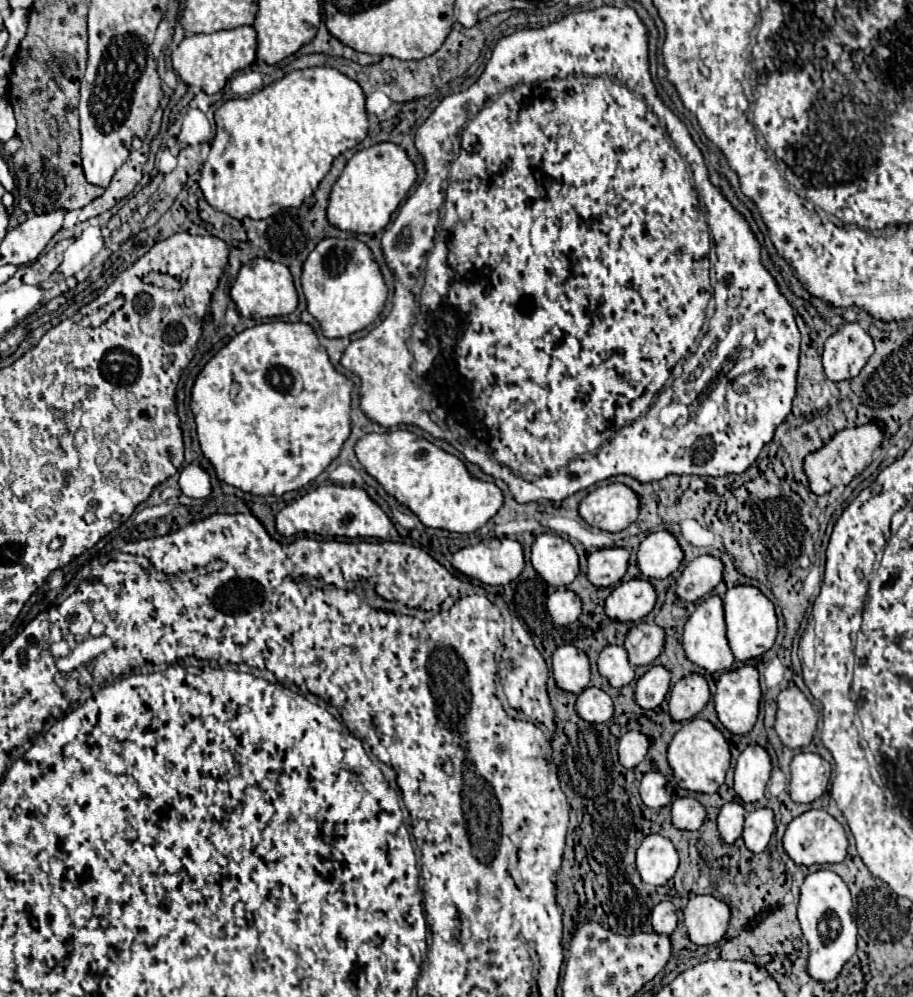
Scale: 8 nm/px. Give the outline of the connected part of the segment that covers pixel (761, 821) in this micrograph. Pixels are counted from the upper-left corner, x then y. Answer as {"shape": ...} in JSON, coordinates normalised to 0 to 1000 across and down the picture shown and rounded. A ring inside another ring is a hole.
{"shape":[[[832,809],[832,811],[826,811],[824,815],[817,815],[817,829],[815,829],[813,842],[821,854],[832,856],[839,852],[848,831],[850,831],[848,813],[841,809]]]}

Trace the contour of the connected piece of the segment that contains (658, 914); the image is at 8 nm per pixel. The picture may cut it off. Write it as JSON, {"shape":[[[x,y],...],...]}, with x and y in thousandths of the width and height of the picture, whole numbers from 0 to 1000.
{"shape":[[[725,904],[716,910],[714,930],[719,936],[734,938],[740,932],[740,926],[743,926],[743,918],[740,918],[740,910],[736,908],[736,904]]]}

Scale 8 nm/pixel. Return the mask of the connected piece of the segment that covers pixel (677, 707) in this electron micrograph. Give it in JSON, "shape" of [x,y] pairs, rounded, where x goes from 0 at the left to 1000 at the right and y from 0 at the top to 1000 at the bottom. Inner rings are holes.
{"shape":[[[767,675],[747,679],[734,695],[734,717],[740,723],[762,719],[778,701],[778,689]]]}

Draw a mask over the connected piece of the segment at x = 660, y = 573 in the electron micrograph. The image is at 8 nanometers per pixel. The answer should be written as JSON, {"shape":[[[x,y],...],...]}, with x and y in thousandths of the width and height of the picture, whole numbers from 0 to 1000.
{"shape":[[[732,531],[712,535],[699,551],[699,569],[710,581],[727,581],[738,575],[749,561],[740,537]]]}

